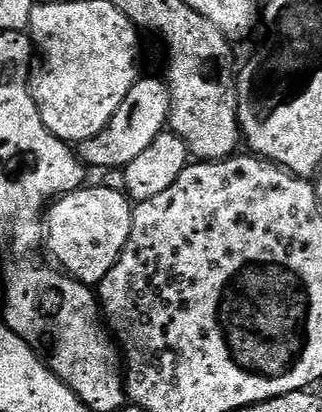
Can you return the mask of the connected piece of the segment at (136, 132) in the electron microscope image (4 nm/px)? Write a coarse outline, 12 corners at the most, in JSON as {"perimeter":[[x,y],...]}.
{"perimeter":[[138,81],[99,135],[90,170],[124,170],[169,123],[169,90]]}

